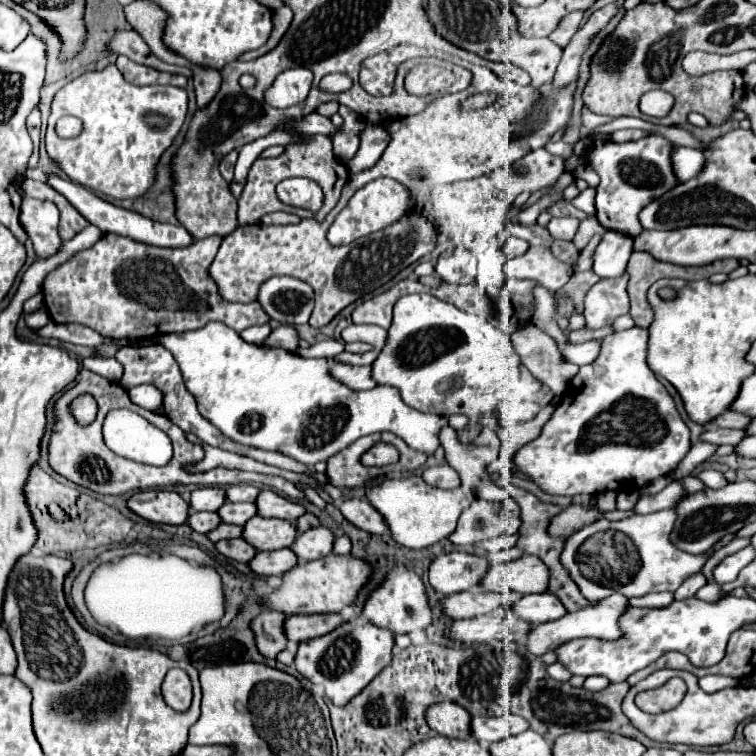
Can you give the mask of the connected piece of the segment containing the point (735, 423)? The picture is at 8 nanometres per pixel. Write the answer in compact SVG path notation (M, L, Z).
M726 411L712 419L712 425L716 427L728 427L728 429L744 429L744 423L748 423L748 415L740 415L734 411Z

